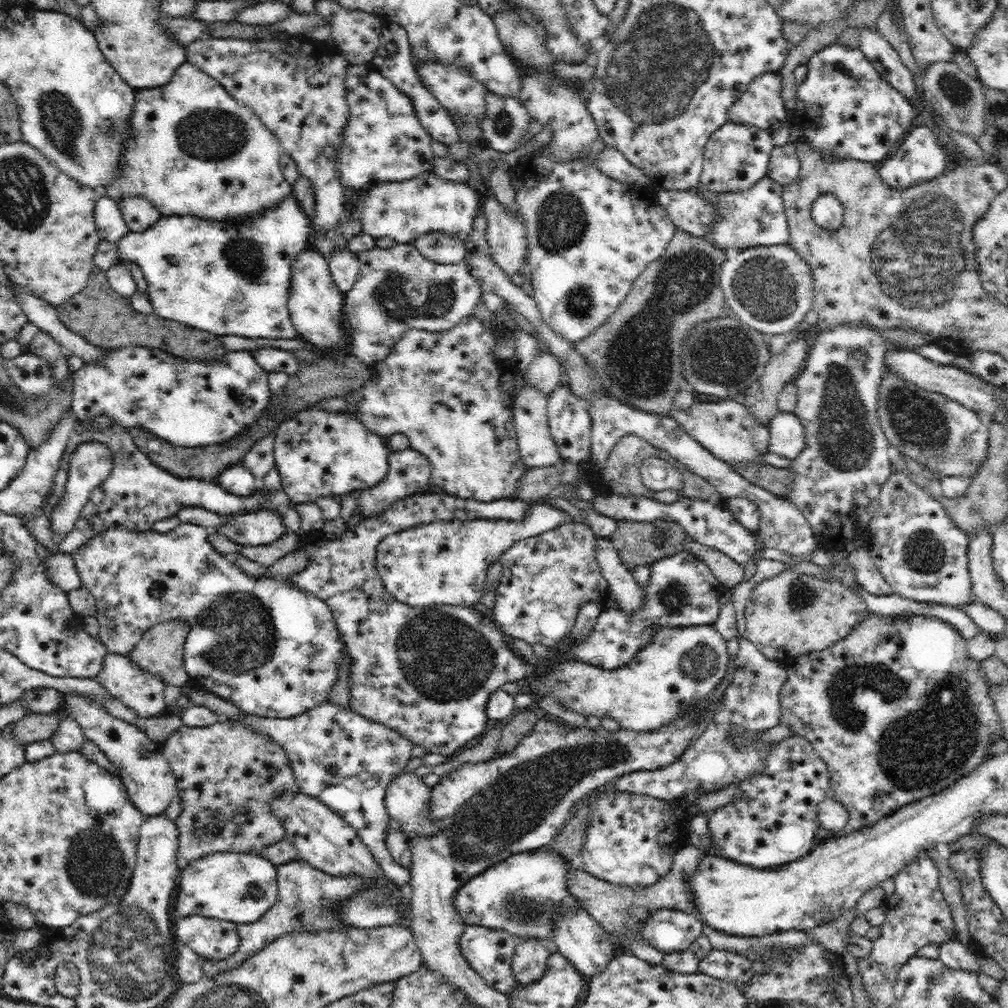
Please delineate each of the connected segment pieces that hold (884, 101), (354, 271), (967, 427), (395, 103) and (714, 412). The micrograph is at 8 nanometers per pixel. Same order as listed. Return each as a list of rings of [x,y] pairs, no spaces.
[[[839,42],[828,44],[820,52],[812,54],[806,66],[807,77],[801,83],[798,82],[796,122],[800,124],[800,129],[812,147],[824,159],[829,161],[836,157],[864,162],[885,160],[890,152],[894,152],[894,146],[898,146],[902,138],[910,132],[912,120],[918,115],[915,102],[890,86],[859,48],[850,48]]]
[[[348,247],[334,249],[328,262],[334,283],[343,293],[350,290],[356,279],[360,278],[360,264],[357,254]]]
[[[886,369],[879,386],[877,413],[881,428],[891,446],[896,447],[901,454],[913,458],[923,467],[939,472],[941,476],[970,476],[974,478],[978,466],[984,462],[988,454],[988,426],[976,411],[962,406],[956,400],[950,400],[939,392],[924,390],[916,384],[896,375]]]
[[[348,64],[346,66],[346,103],[348,103],[348,122],[342,130],[342,142],[336,150],[336,169],[338,182],[349,190],[365,189],[370,184],[380,182],[402,182],[416,178],[431,170],[433,150],[432,137],[421,125],[417,117],[412,99],[404,94],[391,80],[388,80],[375,65]]]
[[[723,399],[720,402],[696,402],[688,411],[675,409],[669,415],[686,430],[686,432],[716,458],[735,464],[763,464],[760,456],[768,450],[770,440],[769,425],[762,424],[754,414],[750,414],[745,403],[740,400]]]

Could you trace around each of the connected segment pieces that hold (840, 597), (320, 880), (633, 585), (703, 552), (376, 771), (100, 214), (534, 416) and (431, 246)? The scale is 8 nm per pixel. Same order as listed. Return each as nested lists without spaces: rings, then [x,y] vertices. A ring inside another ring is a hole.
[[[859,528],[857,531],[858,534],[847,542],[845,550],[835,553],[834,561],[830,565],[829,577],[822,579],[786,568],[780,574],[756,584],[752,589],[745,604],[747,631],[745,636],[758,647],[758,650],[768,660],[784,660],[788,656],[790,658],[798,657],[800,654],[806,654],[812,650],[821,651],[830,648],[835,642],[846,638],[856,622],[860,622],[862,618],[866,618],[870,614],[866,603],[858,595],[858,587],[856,587],[858,582],[854,567],[846,559],[850,552],[854,552],[860,544],[863,544],[863,533]]]
[[[300,858],[296,861],[279,865],[277,867],[277,888],[279,889],[279,895],[276,904],[256,920],[256,922],[236,924],[240,935],[240,944],[237,946],[238,950],[236,950],[236,954],[232,954],[232,956],[224,959],[202,959],[201,969],[203,976],[208,981],[211,981],[218,973],[225,973],[227,970],[235,969],[239,964],[242,964],[244,960],[250,958],[250,956],[254,956],[256,952],[260,952],[260,950],[266,946],[267,942],[286,933],[318,932],[321,930],[333,931],[343,929],[344,927],[352,927],[347,926],[347,924],[339,918],[339,904],[347,901],[354,893],[357,893],[361,889],[362,883],[363,879],[360,876],[348,875],[344,877],[326,874],[321,870],[315,869],[310,863]]]
[[[597,537],[595,549],[599,569],[609,582],[612,603],[624,613],[639,609],[644,600],[645,586],[634,581],[632,571],[624,565],[608,537]]]
[[[690,536],[685,540],[684,550],[695,554],[709,566],[723,590],[731,590],[738,582],[742,582],[744,566],[732,560],[722,551],[708,545],[702,545]]]
[[[330,701],[294,718],[250,714],[236,722],[270,737],[276,745],[284,748],[299,792],[316,797],[348,822],[372,853],[383,876],[400,886],[411,885],[411,872],[395,861],[385,845],[386,832],[391,826],[385,805],[386,787],[412,760],[413,745],[406,737]]]
[[[103,193],[96,202],[95,222],[100,239],[110,243],[118,243],[131,232],[117,202]]]
[[[525,385],[512,398],[511,411],[517,432],[517,447],[527,466],[542,468],[543,466],[558,464],[562,458],[549,429],[546,393],[542,393],[540,389],[530,385]]]
[[[428,233],[420,236],[414,243],[427,260],[440,264],[464,263],[465,242],[445,233]]]

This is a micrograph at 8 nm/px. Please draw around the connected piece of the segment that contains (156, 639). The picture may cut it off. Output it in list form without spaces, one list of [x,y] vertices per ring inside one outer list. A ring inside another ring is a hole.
[[[184,619],[169,620],[146,630],[140,640],[136,642],[134,650],[128,652],[126,657],[130,659],[130,663],[138,665],[138,667],[148,671],[152,676],[158,676],[167,685],[184,688],[190,685],[188,671],[184,668],[184,642],[188,636],[190,625]]]

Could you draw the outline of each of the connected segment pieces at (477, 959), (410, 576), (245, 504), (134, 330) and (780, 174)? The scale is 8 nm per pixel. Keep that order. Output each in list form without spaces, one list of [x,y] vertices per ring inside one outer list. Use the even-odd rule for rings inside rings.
[[[466,923],[464,932],[462,932],[460,940],[458,940],[458,945],[460,945],[464,959],[488,983],[488,986],[508,994],[518,984],[517,980],[513,977],[511,963],[520,941],[520,937],[516,937],[502,929],[492,929]]]
[[[531,503],[528,512],[518,520],[474,518],[474,520],[435,520],[397,533],[388,534],[376,546],[377,569],[384,587],[398,602],[412,607],[428,605],[474,606],[486,594],[487,570],[516,541],[542,534],[572,520],[570,513],[550,504]]]
[[[76,421],[71,435],[69,436],[68,444],[63,452],[59,470],[54,478],[54,482],[52,482],[52,488],[50,488],[50,492],[48,492],[48,506],[44,508],[42,514],[32,516],[32,518],[22,518],[21,520],[22,523],[24,523],[24,527],[28,527],[28,531],[36,537],[36,541],[42,543],[49,552],[66,551],[72,554],[75,553],[85,542],[88,542],[89,538],[92,538],[96,533],[104,529],[120,527],[126,530],[145,531],[152,529],[153,524],[159,520],[174,517],[177,510],[185,506],[202,507],[210,512],[215,512],[216,514],[235,515],[240,512],[257,511],[260,509],[279,510],[283,513],[286,509],[292,507],[292,504],[288,493],[286,493],[283,488],[276,489],[271,495],[268,495],[267,492],[263,492],[263,486],[262,490],[259,490],[257,487],[252,494],[249,494],[247,497],[242,497],[224,490],[216,481],[200,481],[196,479],[182,479],[176,477],[175,475],[168,473],[166,470],[163,470],[163,468],[160,468],[158,465],[154,465],[148,456],[146,456],[146,454],[144,454],[132,441],[132,437],[126,432],[125,426],[118,423],[112,423],[103,429],[96,429],[96,427],[86,427],[81,421]],[[88,441],[98,443],[104,442],[104,444],[110,447],[112,457],[114,457],[114,460],[112,460],[112,463],[114,463],[114,466],[112,466],[113,470],[106,481],[102,482],[100,486],[96,486],[96,488],[90,492],[90,498],[88,498],[88,502],[86,502],[84,508],[80,511],[80,518],[76,521],[74,528],[69,532],[68,536],[62,536],[58,533],[54,533],[54,529],[50,527],[52,526],[52,514],[54,514],[56,504],[58,504],[58,502],[62,500],[62,496],[64,496],[64,486],[66,486],[66,481],[68,480],[68,474],[70,472],[70,457],[74,454],[74,451],[80,446],[80,444]]]
[[[94,267],[88,284],[82,292],[56,306],[59,319],[72,332],[81,335],[88,343],[107,350],[127,346],[156,348],[184,360],[213,361],[222,358],[228,350],[219,335],[162,318],[156,314],[139,313],[129,298],[116,292],[107,279],[106,271]]]
[[[794,144],[775,146],[770,155],[766,176],[784,186],[798,176],[800,167],[799,156]]]

